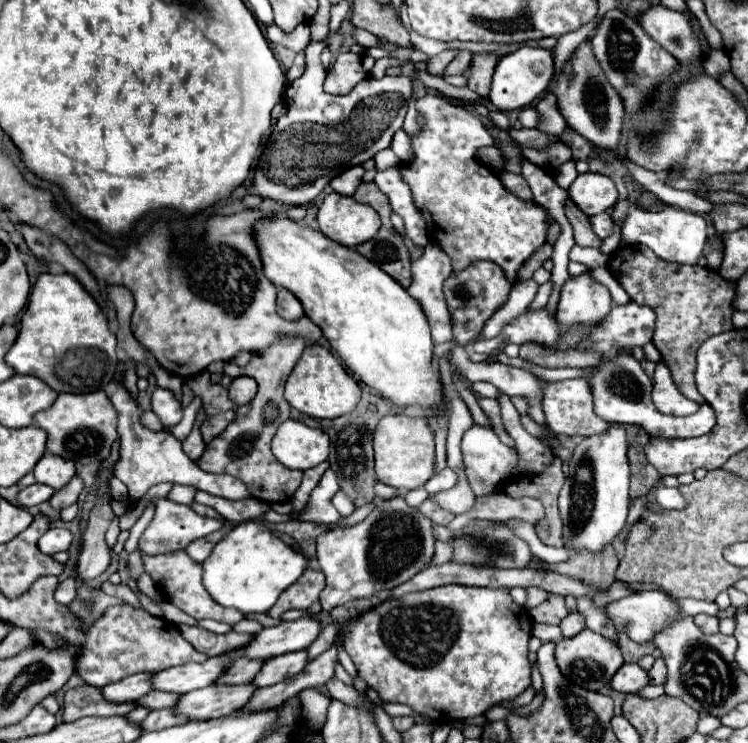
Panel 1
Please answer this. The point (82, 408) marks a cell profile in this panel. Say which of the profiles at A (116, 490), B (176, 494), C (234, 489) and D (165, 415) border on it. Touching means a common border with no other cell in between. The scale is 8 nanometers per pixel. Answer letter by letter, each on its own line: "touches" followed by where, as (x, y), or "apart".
A: apart
B: apart
C: touches (116, 417)
D: apart

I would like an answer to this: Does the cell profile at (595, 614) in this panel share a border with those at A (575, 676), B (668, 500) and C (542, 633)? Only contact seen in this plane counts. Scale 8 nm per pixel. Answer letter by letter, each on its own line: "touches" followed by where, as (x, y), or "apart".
A: touches (601, 634)
B: apart
C: apart

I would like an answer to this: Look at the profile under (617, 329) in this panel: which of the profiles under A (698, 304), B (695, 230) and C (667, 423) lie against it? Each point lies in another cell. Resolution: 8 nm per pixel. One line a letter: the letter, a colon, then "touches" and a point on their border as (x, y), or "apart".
A: touches (653, 312)
B: apart
C: touches (614, 348)

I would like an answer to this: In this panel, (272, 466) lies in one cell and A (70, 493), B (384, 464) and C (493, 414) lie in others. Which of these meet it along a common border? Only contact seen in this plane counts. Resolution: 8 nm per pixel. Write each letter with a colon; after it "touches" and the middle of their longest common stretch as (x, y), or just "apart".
A: apart
B: apart
C: apart

